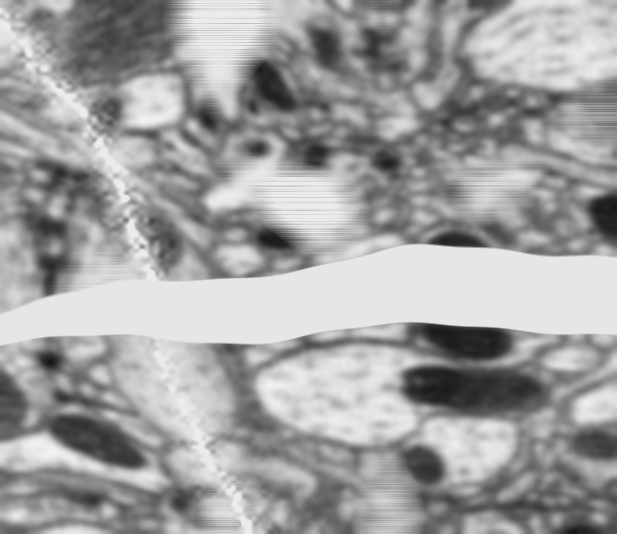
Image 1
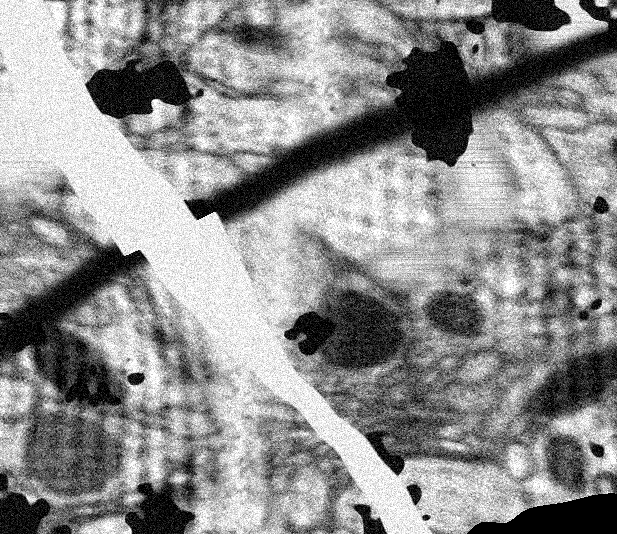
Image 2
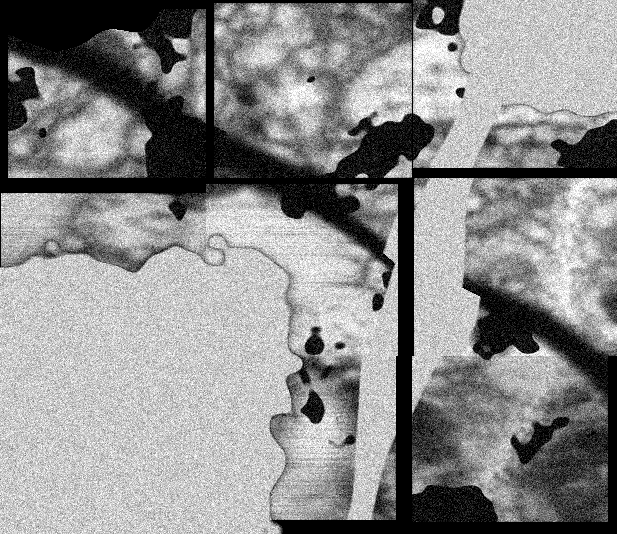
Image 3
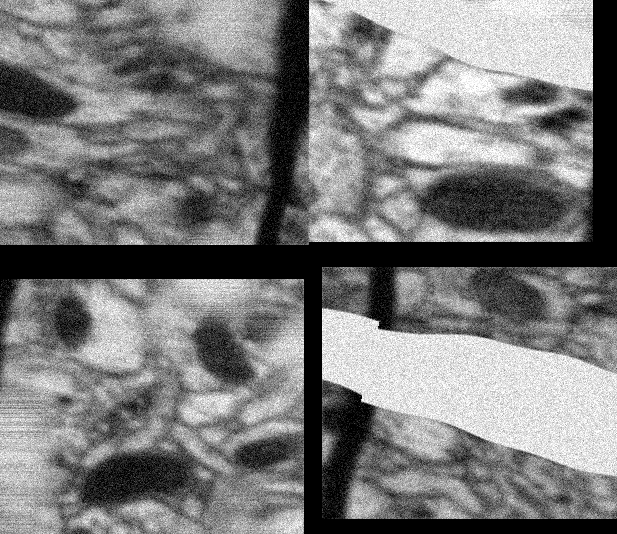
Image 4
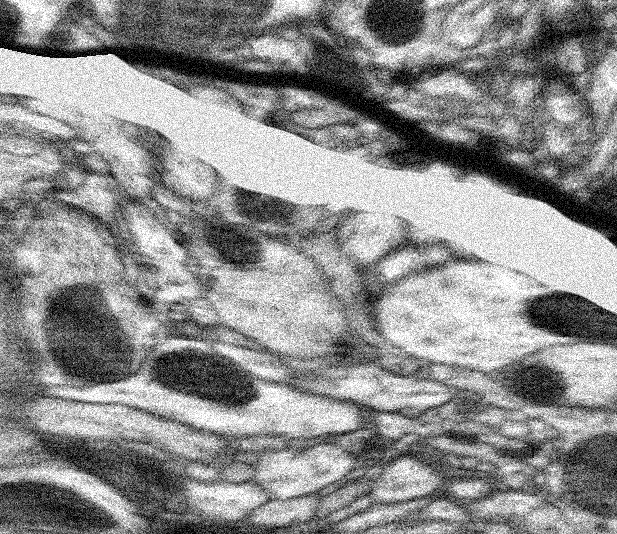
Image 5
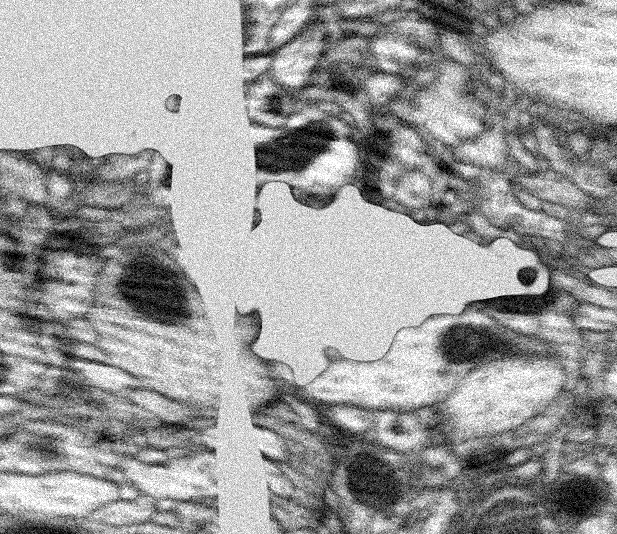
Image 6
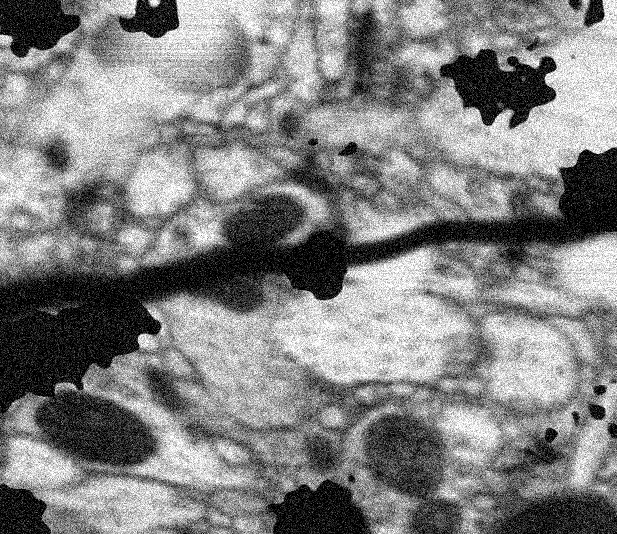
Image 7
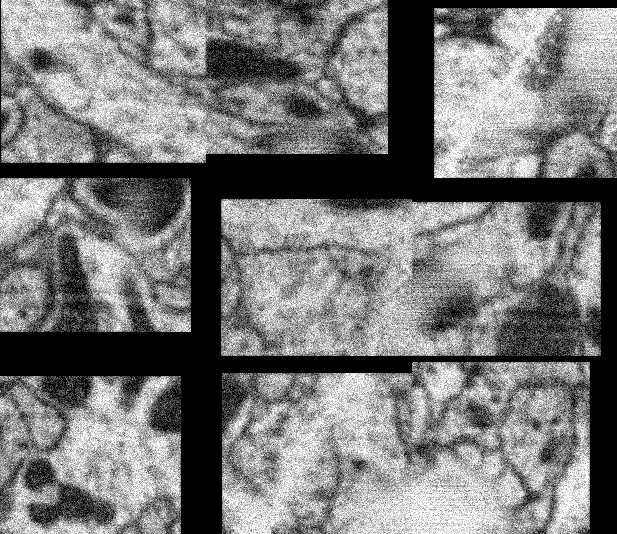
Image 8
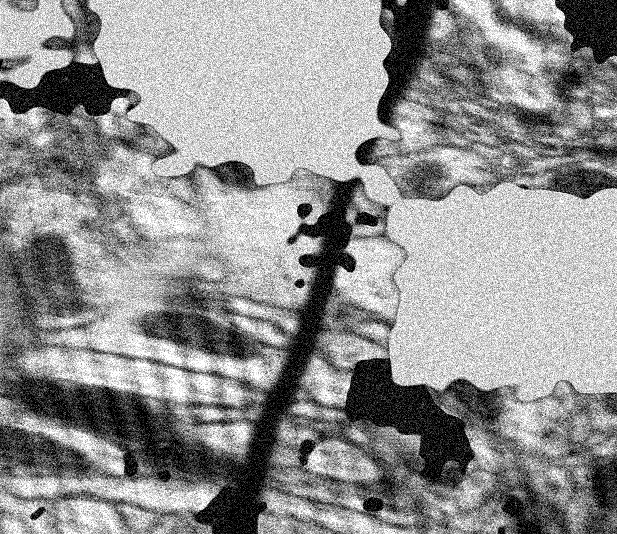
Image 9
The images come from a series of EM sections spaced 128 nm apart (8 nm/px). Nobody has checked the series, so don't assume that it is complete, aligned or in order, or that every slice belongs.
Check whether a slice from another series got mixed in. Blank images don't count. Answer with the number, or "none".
8

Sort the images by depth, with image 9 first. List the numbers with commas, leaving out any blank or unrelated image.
9, 5, 1, 6, 3, 7, 4, 2

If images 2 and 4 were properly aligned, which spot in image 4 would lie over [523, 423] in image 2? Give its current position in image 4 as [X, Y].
[57, 503]

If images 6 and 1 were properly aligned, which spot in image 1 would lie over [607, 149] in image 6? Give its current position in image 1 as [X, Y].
[556, 116]

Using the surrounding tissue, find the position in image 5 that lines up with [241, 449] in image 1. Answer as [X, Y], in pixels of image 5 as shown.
[352, 377]

